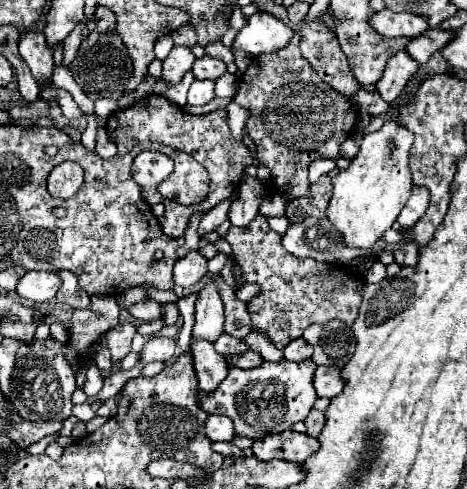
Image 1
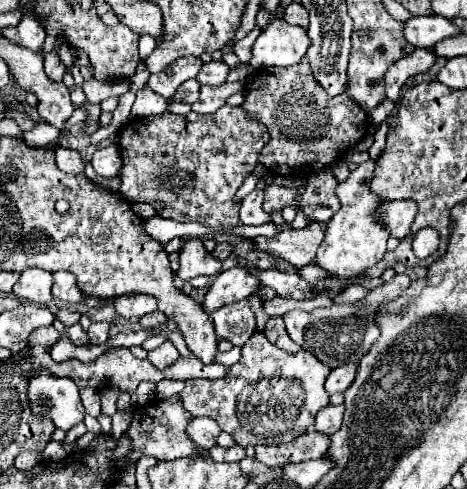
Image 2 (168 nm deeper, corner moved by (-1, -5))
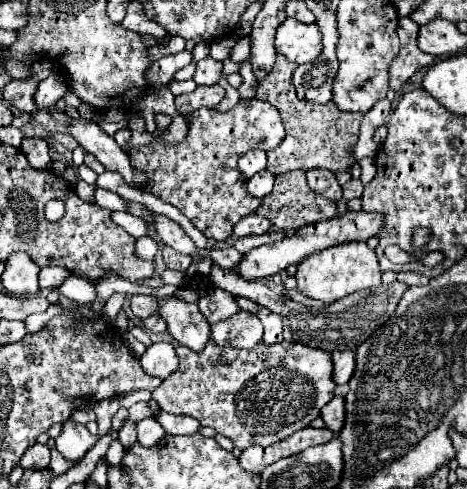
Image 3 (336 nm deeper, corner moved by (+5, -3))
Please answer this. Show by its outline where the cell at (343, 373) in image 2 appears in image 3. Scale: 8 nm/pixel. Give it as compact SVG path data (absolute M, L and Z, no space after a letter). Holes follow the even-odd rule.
M346 350L346 352L334 352L332 354L332 362L334 362L334 376L332 380L336 384L346 384L354 372L354 352Z

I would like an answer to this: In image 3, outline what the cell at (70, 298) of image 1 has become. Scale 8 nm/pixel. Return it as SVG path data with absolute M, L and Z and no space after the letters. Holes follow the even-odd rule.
M46 266L40 270L40 288L58 288L64 284L64 280L70 276L70 272L66 272L66 268L58 268L58 266Z

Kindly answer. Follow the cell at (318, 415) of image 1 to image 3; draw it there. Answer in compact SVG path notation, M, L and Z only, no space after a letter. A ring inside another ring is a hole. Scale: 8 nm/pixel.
M332 398L320 410L320 416L322 416L326 428L332 430L334 434L338 434L340 428L342 428L342 420L344 420L344 398Z

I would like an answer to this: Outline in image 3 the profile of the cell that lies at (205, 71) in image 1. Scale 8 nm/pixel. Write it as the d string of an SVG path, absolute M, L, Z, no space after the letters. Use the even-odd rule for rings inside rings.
M204 58L204 60L200 60L198 64L196 64L196 72L194 72L194 82L196 84L206 84L206 86L210 86L210 84L216 84L218 82L218 78L220 78L220 74L222 74L222 62L218 62L218 60L214 60L214 58Z

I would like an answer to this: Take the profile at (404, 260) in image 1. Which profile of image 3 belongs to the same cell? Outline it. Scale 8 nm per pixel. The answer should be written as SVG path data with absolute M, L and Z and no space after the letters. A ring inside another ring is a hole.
M398 272L398 280L408 284L408 286L414 286L414 284L426 284L428 278L422 276L422 274L416 274L416 272Z

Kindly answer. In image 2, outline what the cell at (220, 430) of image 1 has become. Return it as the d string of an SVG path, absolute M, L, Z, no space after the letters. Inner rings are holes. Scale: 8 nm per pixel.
M192 418L192 422L186 426L186 434L196 446L210 450L216 444L220 428L216 422L212 422L212 418Z

